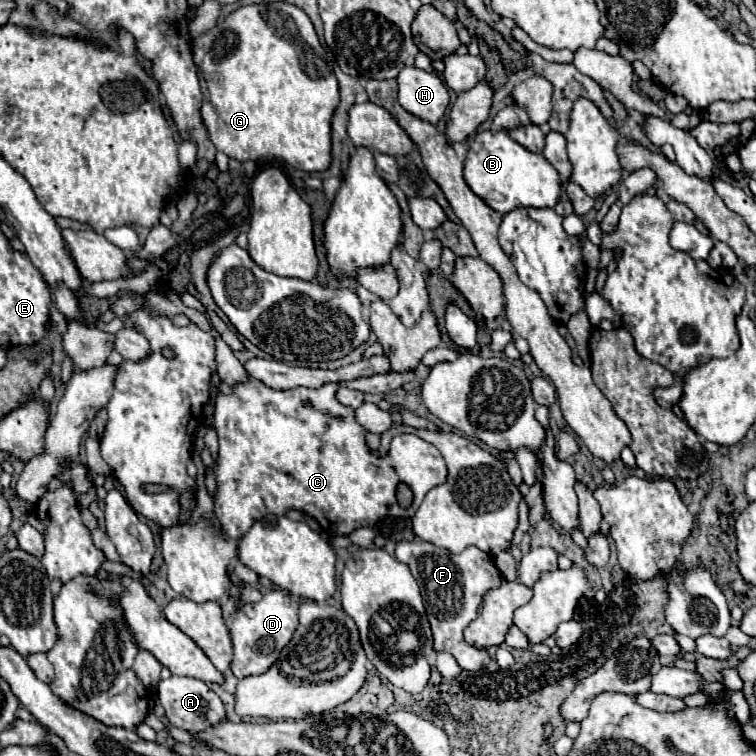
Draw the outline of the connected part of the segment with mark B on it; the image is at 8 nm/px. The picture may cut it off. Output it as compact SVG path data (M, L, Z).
M490 129L480 131L470 147L464 161L464 179L468 187L484 199L488 207L498 213L510 213L518 207L548 207L552 209L560 197L558 171L544 159L544 155L530 153L518 145L506 131Z

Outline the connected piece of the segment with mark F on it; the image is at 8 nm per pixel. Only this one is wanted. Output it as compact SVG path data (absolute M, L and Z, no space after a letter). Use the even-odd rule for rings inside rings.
M414 539L414 541L400 541L396 545L396 559L406 563L418 581L424 599L430 603L426 605L428 621L432 625L434 635L434 649L448 651L454 655L458 665L466 671L480 669L490 661L486 649L474 649L472 645L464 643L462 631L474 621L476 609L482 601L482 595L502 583L500 571L494 567L494 559L480 551L478 547L466 547L462 553L454 555L448 549L436 547L432 543Z

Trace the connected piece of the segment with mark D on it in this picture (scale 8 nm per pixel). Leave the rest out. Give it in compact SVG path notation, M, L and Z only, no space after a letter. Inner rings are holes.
M274 587L258 603L244 605L230 621L230 635L234 645L232 673L238 679L264 673L278 659L282 647L290 641L296 627L298 627L298 601L292 593Z

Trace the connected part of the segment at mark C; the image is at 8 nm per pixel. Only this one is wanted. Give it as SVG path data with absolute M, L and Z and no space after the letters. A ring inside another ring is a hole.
M250 377L244 383L234 385L230 395L216 395L214 429L218 433L220 447L212 465L216 477L214 515L230 539L238 541L254 521L268 513L284 515L290 509L298 509L314 517L330 537L350 535L358 527L372 527L382 517L412 517L424 495L446 481L448 469L444 457L434 445L420 437L398 435L392 445L394 453L386 457L372 455L364 441L364 427L356 421L354 411L336 399L336 389L336 383L326 383L318 389L294 387L276 391ZM400 483L406 483L414 493L412 505L406 509L402 509L396 499L396 487Z

